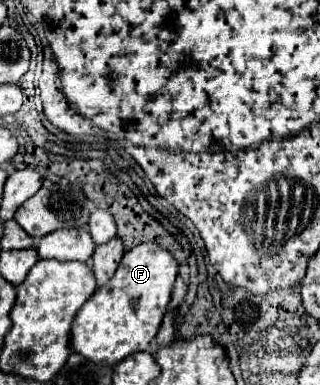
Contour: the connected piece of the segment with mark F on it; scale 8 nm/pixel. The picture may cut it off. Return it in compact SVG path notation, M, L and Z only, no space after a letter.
M155 241L129 249L111 281L99 287L75 315L71 329L73 349L85 359L109 367L131 353L147 351L167 313L177 271L179 263L173 253Z

